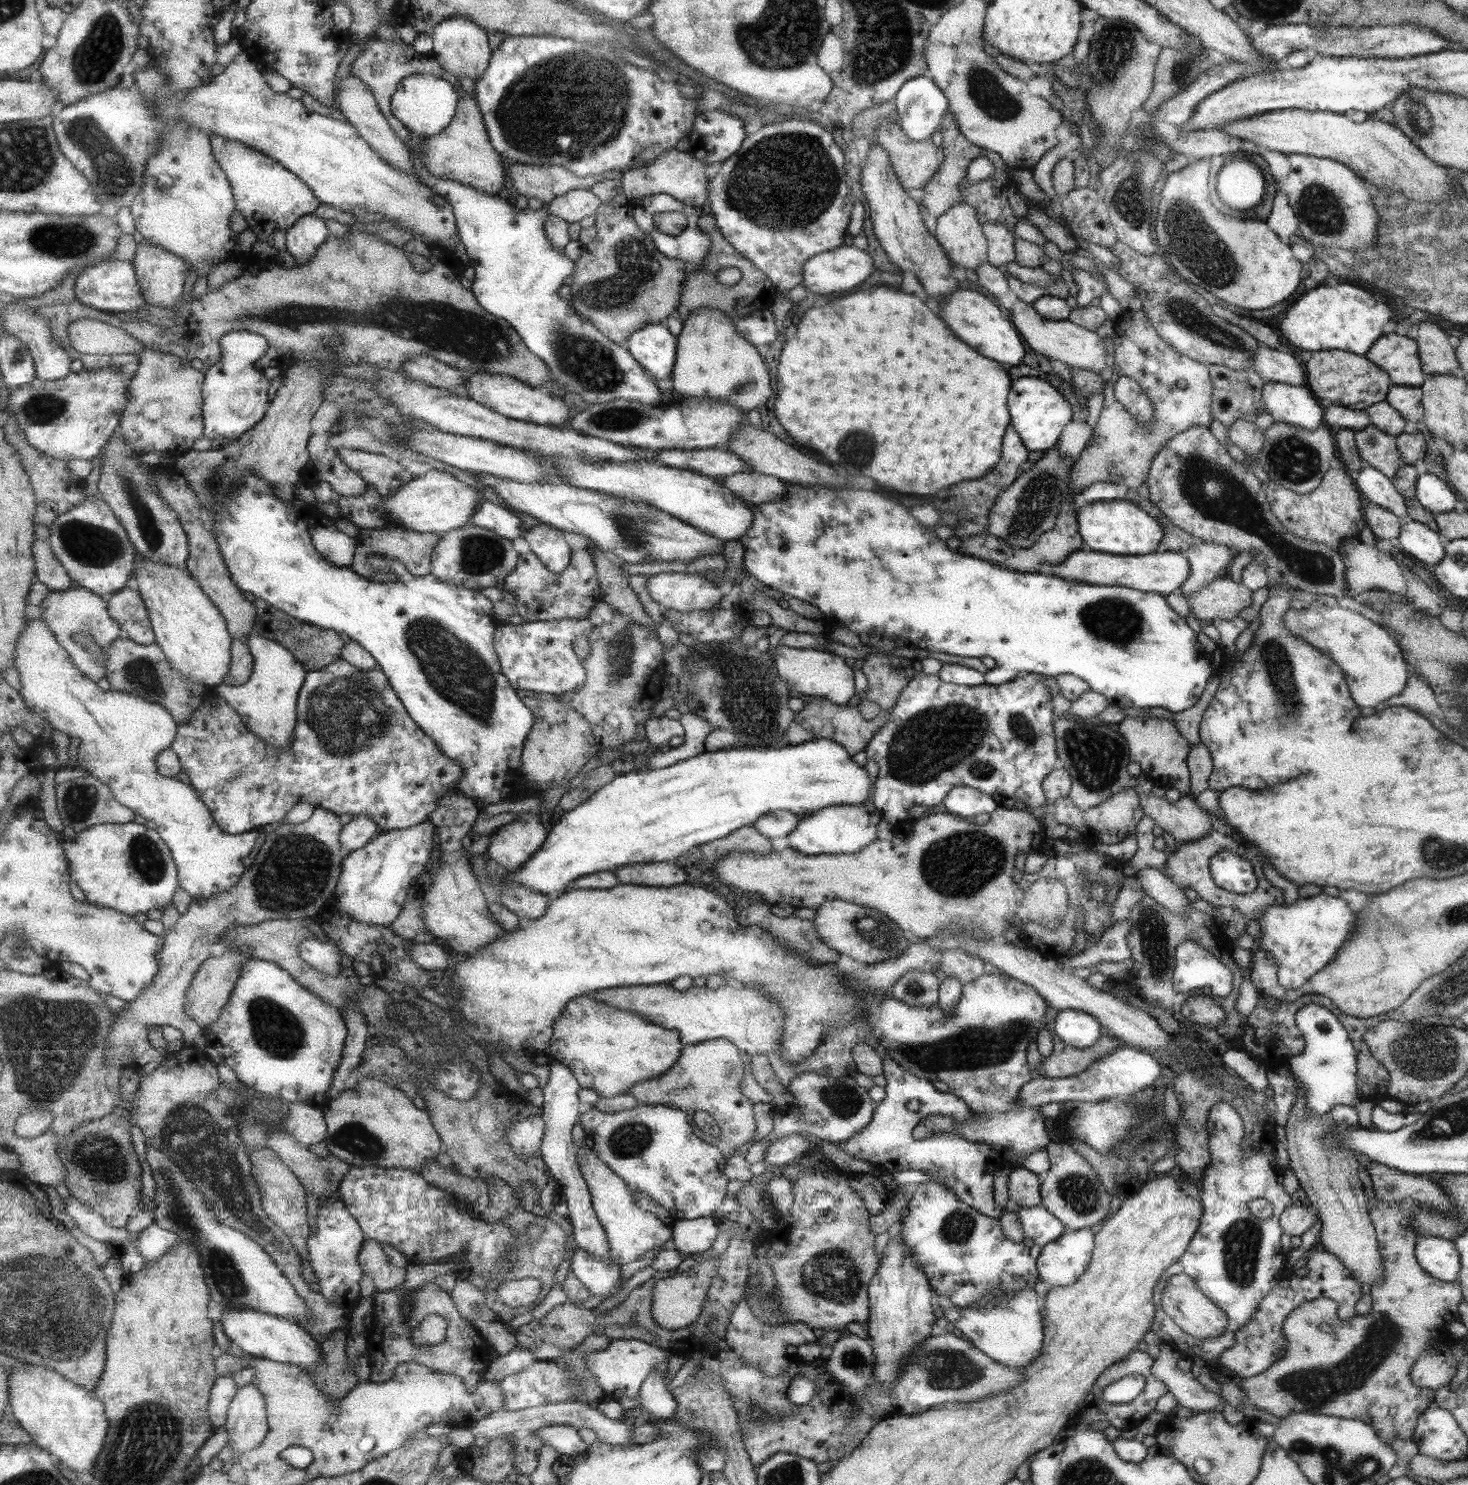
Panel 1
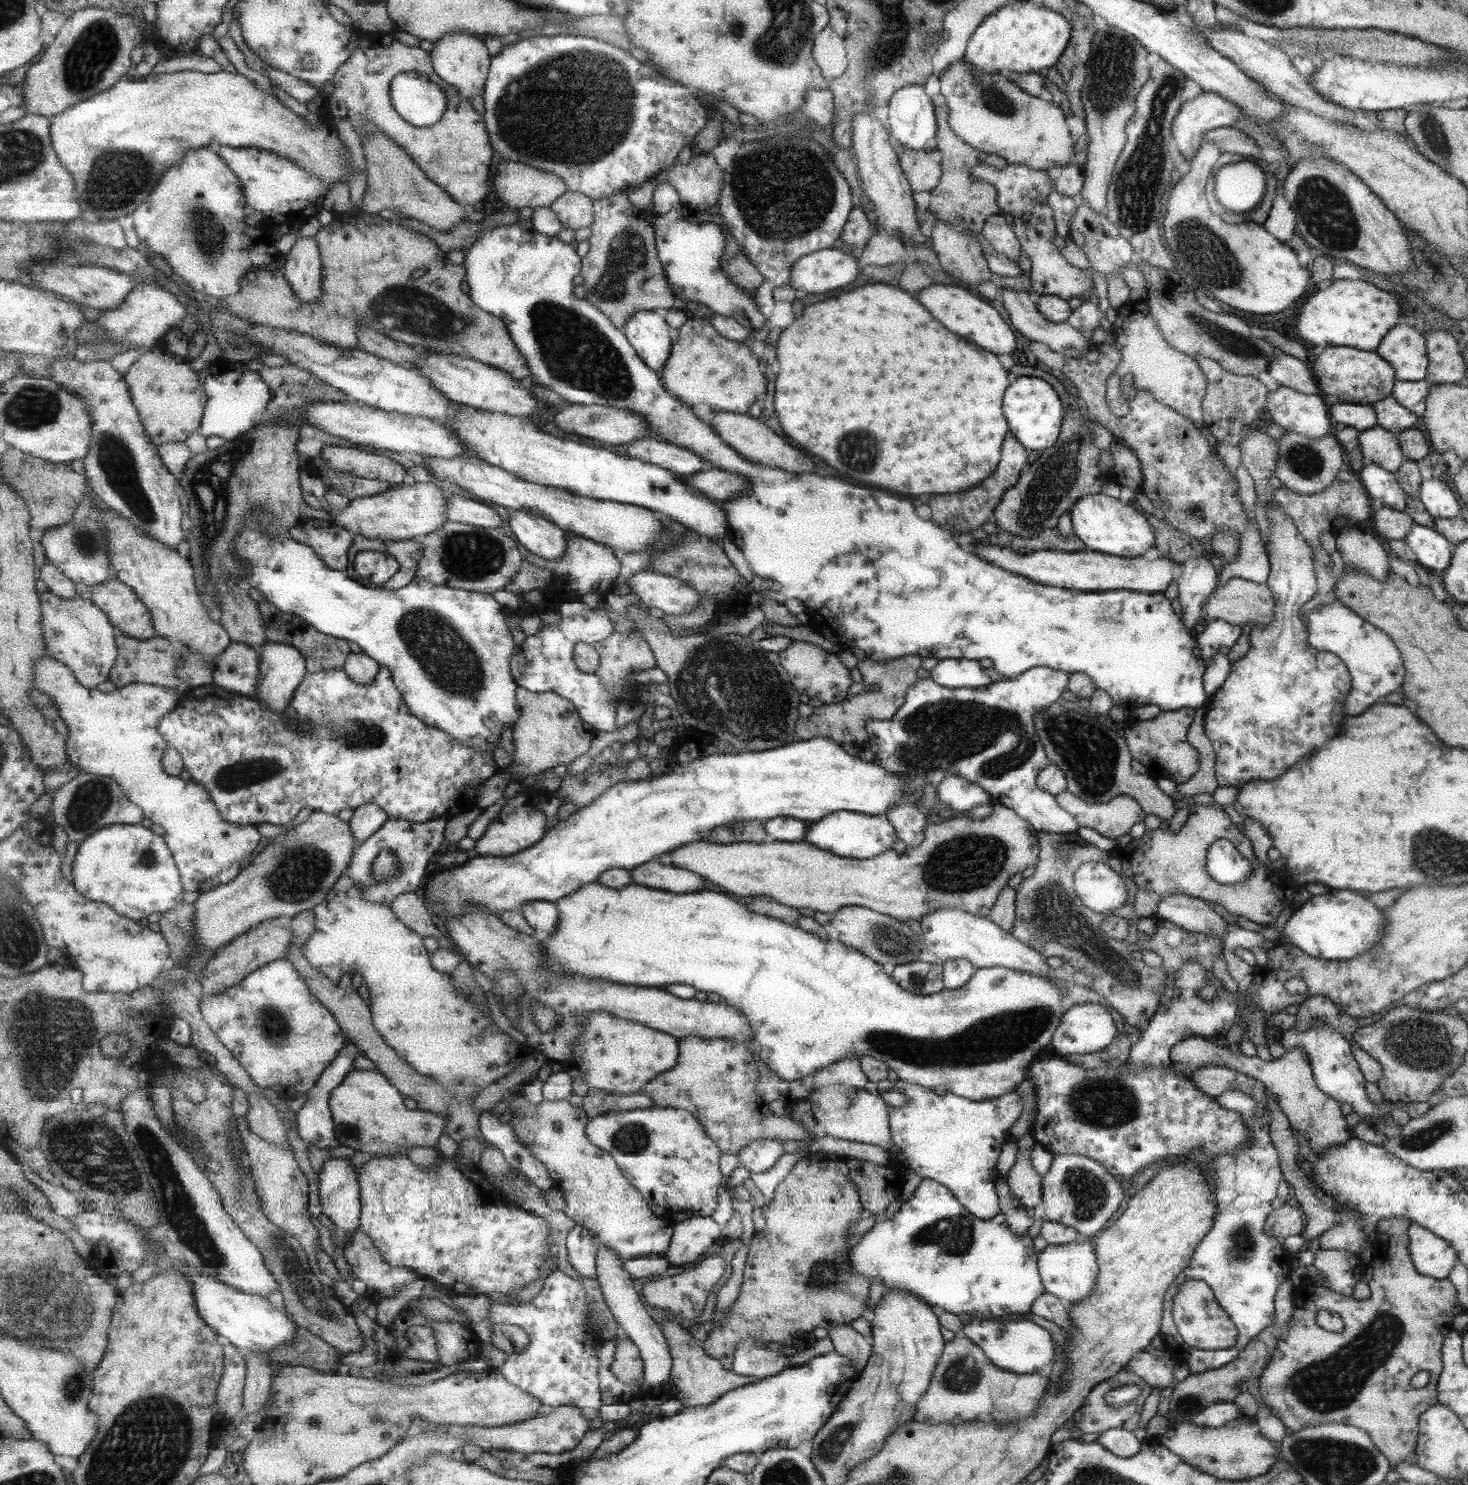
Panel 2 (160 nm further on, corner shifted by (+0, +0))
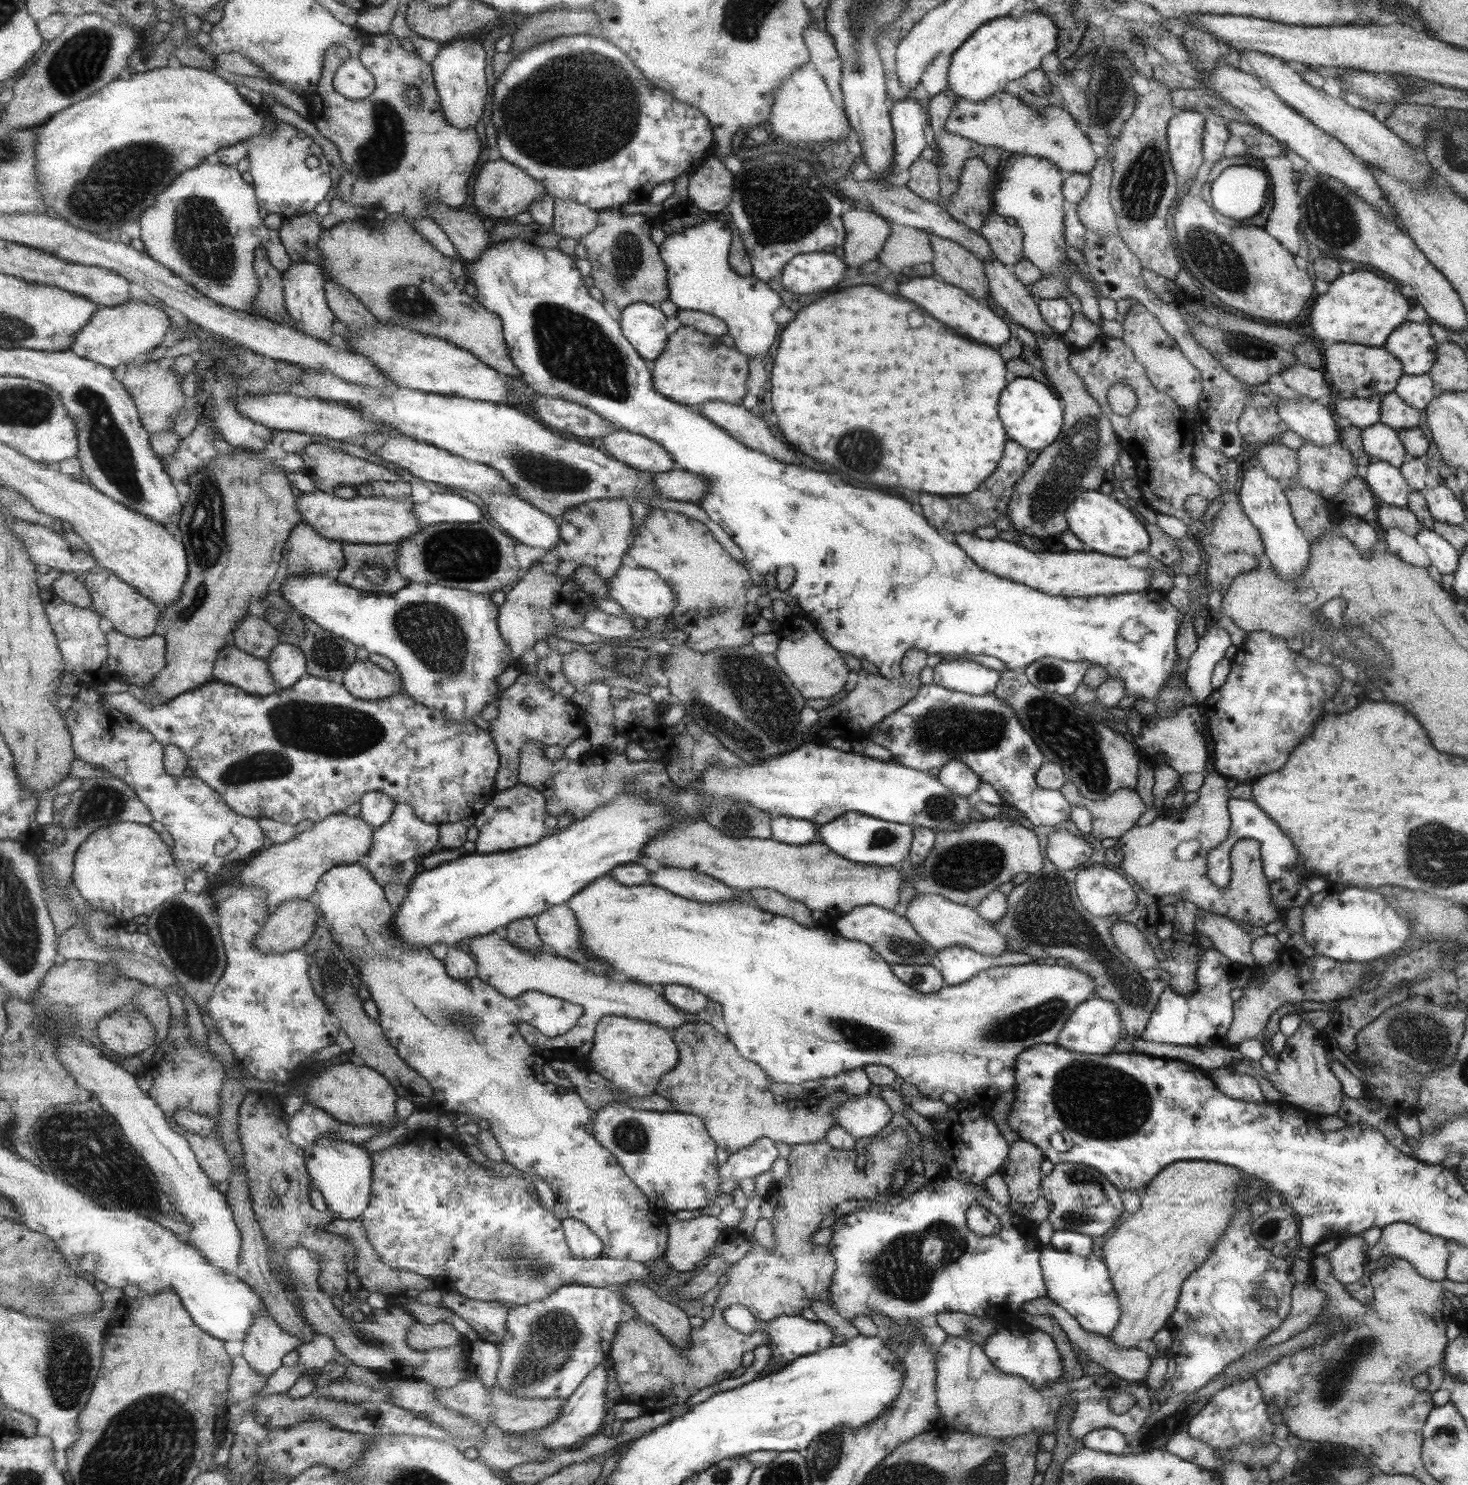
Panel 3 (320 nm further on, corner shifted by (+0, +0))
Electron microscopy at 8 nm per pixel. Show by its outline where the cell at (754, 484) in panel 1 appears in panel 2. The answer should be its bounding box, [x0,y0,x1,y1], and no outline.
[681,467,748,502]

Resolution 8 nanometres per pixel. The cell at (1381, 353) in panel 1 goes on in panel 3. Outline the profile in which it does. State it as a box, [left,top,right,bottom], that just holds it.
[1383,322,1436,376]

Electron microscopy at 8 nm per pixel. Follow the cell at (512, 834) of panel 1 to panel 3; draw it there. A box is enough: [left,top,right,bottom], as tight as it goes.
[476,784,547,855]

